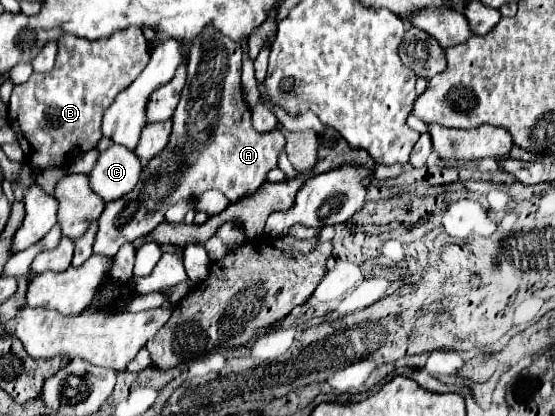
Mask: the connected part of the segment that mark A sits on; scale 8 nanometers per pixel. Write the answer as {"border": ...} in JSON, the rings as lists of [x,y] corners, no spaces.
{"border":[[[208,25],[208,27],[204,27],[204,33],[200,33],[200,37],[196,37],[192,43],[188,43],[188,47],[190,47],[190,49],[188,49],[188,79],[186,79],[186,85],[184,85],[184,89],[182,89],[182,97],[180,97],[180,103],[178,103],[178,107],[176,107],[176,113],[174,113],[174,117],[172,117],[172,123],[174,123],[174,125],[172,125],[170,141],[168,141],[168,145],[164,147],[164,151],[162,151],[158,157],[154,157],[154,159],[142,169],[142,175],[140,175],[136,187],[134,187],[128,195],[124,195],[124,197],[120,197],[120,199],[110,201],[110,203],[104,205],[104,211],[102,211],[100,221],[98,221],[98,235],[96,235],[96,239],[138,239],[138,237],[150,233],[160,221],[164,221],[166,209],[170,209],[170,207],[176,205],[178,201],[194,201],[194,199],[198,199],[198,197],[200,197],[204,191],[208,191],[208,189],[220,189],[230,201],[238,201],[240,197],[246,197],[246,195],[256,193],[256,189],[266,181],[266,173],[268,173],[270,169],[278,167],[278,153],[280,153],[280,149],[286,145],[286,139],[284,139],[284,135],[282,135],[278,129],[272,129],[272,131],[266,131],[266,133],[258,133],[258,131],[254,131],[254,127],[252,127],[252,113],[250,113],[248,103],[244,101],[244,93],[242,93],[242,85],[240,85],[240,75],[242,75],[242,49],[240,49],[240,45],[238,45],[236,41],[232,41],[230,37],[222,35],[220,31],[212,29],[212,25]]]}

